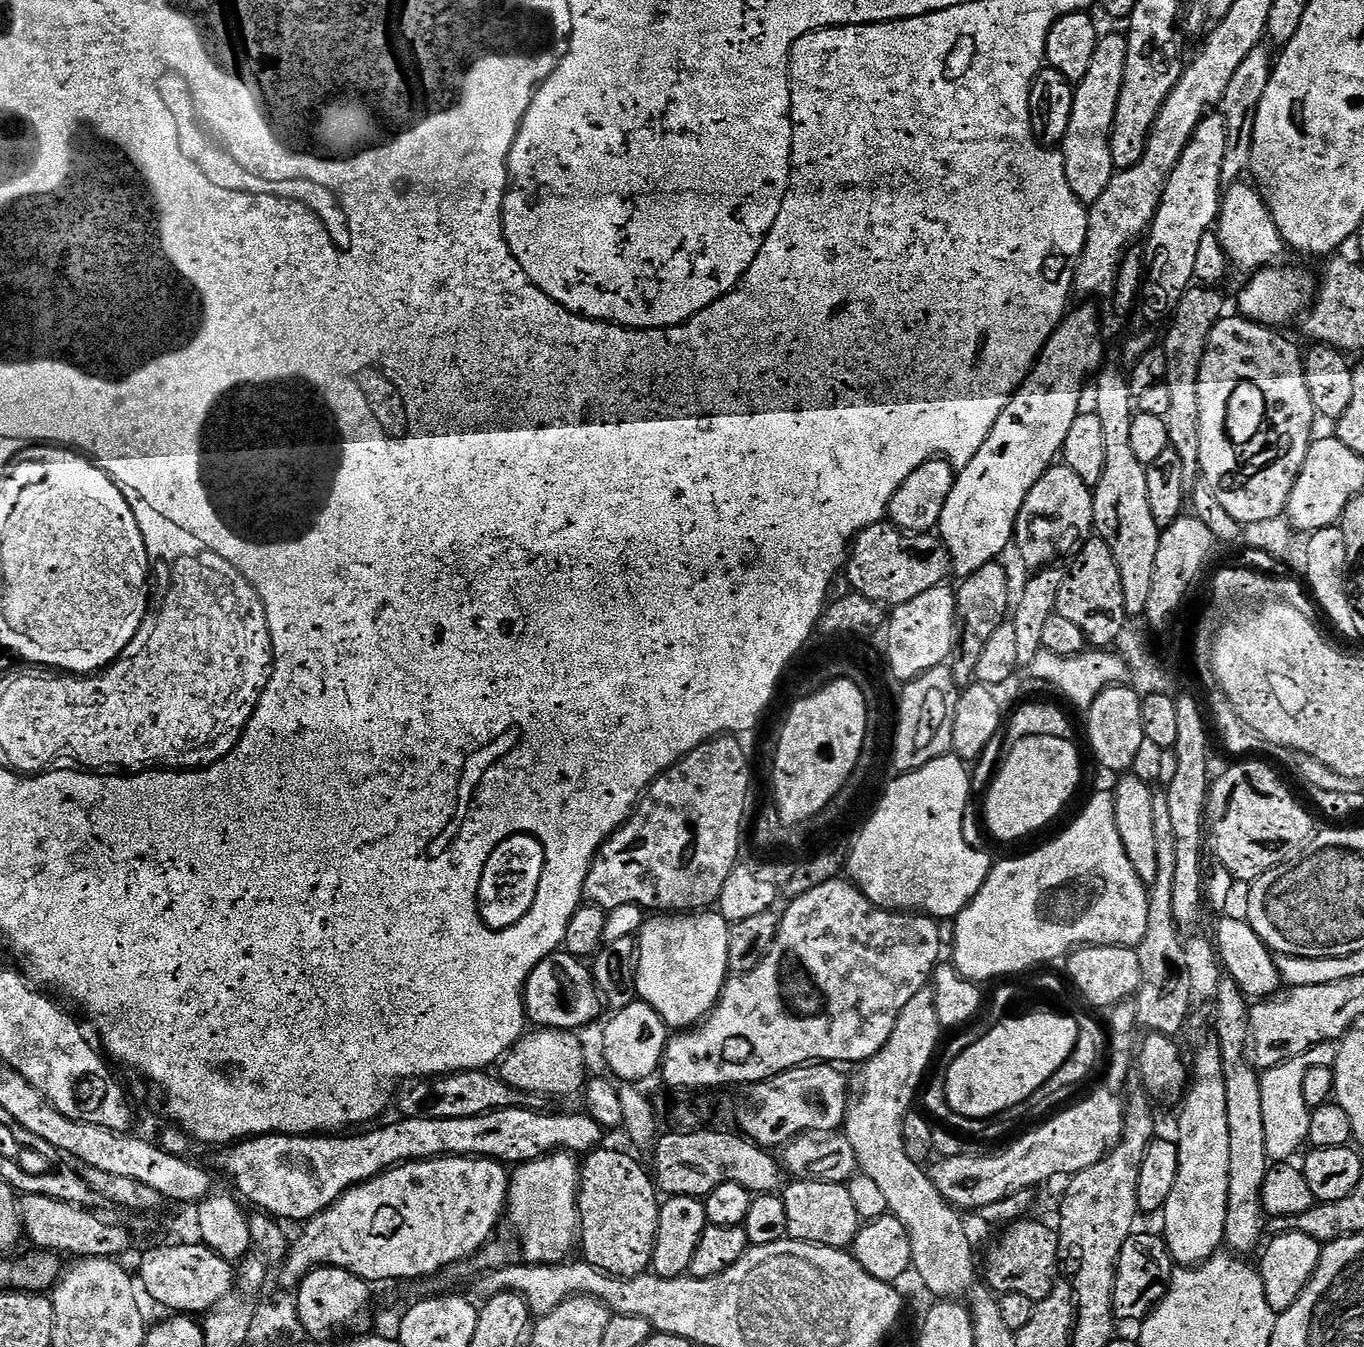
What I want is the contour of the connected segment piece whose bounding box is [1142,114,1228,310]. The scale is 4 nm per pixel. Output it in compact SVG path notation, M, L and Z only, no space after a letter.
M1223 115L1206 116L1196 128L1178 166L1168 179L1164 196L1152 220L1150 237L1156 243L1156 257L1153 260L1151 257L1150 271L1142 292L1154 303L1165 304L1168 310L1175 309L1184 293L1193 287L1199 243L1202 242L1202 236L1213 230L1217 223L1222 203L1222 162L1226 158L1227 141L1228 128Z

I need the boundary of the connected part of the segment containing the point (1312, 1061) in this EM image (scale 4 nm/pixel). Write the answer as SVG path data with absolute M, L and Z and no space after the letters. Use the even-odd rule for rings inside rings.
M1335 1043L1319 1044L1309 1052L1304 1052L1292 1060L1287 1060L1285 1064L1266 1068L1260 1072L1262 1126L1266 1130L1266 1150L1273 1161L1291 1161L1293 1159L1291 1156L1300 1147L1305 1147L1312 1114L1306 1106L1305 1096L1302 1095L1302 1081L1306 1079L1306 1073L1309 1070L1314 1070L1314 1066L1331 1068L1336 1063L1336 1049Z

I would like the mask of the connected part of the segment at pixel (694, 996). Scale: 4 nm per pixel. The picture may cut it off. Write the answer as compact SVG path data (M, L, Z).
M701 910L691 914L672 914L660 918L657 924L649 923L639 933L640 961L638 962L638 978L636 990L639 999L664 1019L665 1024L672 1030L688 1030L699 1025L708 1013L720 1001L720 991L724 989L729 979L728 937L729 923L716 910Z

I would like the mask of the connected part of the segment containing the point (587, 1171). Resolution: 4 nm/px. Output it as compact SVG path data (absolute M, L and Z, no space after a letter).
M597 1150L587 1153L580 1169L580 1226L578 1240L584 1243L583 1259L598 1270L609 1272L611 1276L643 1276L651 1269L655 1250L656 1231L659 1228L661 1201L656 1200L658 1189L650 1175L632 1156L624 1152L604 1152Z

